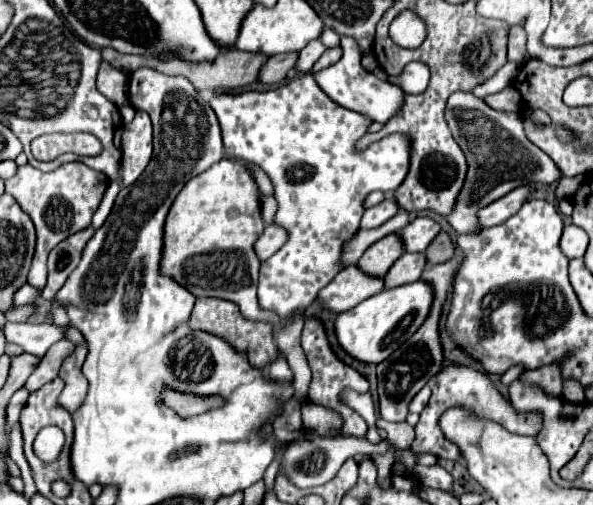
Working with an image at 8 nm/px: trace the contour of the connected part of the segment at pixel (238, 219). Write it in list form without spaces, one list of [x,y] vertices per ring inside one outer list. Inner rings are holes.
[[[223,159],[211,165],[205,173],[193,177],[181,193],[175,197],[165,219],[165,245],[161,253],[161,273],[173,277],[195,297],[219,297],[239,305],[241,313],[251,321],[273,323],[275,341],[285,353],[287,363],[297,381],[295,395],[305,401],[311,369],[301,349],[299,337],[303,331],[303,315],[295,315],[287,327],[279,327],[279,317],[271,311],[263,311],[257,303],[257,277],[259,259],[253,251],[253,243],[263,233],[259,187],[249,169],[231,159]]]

